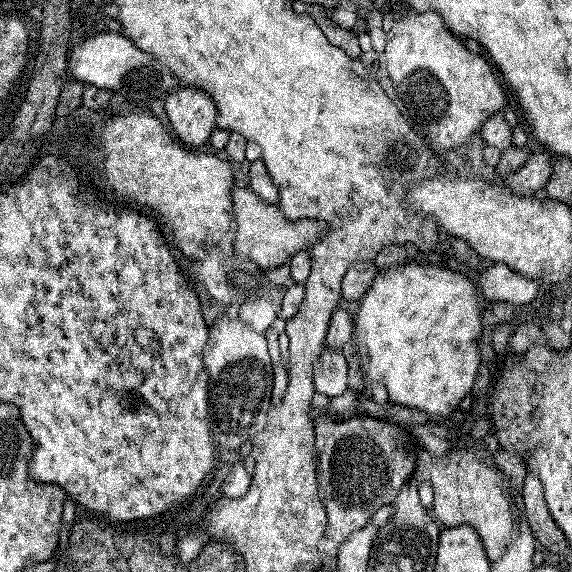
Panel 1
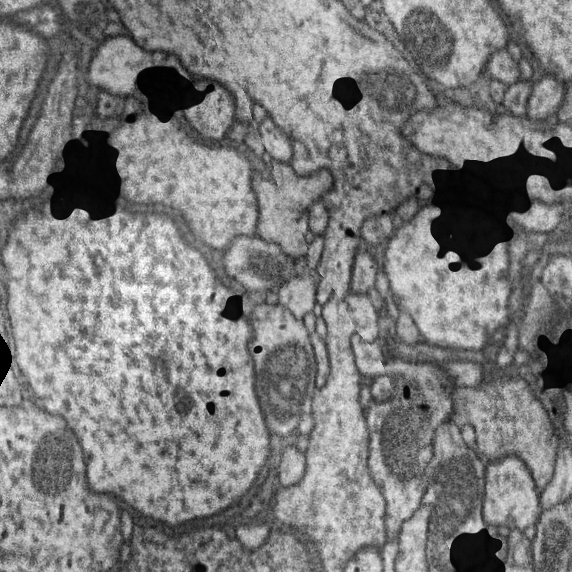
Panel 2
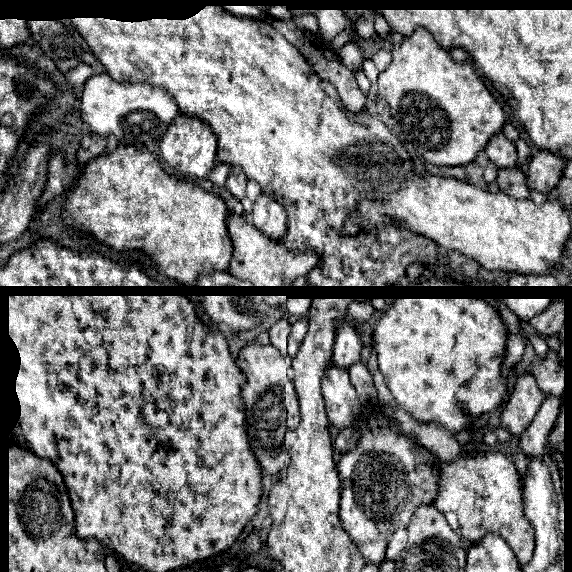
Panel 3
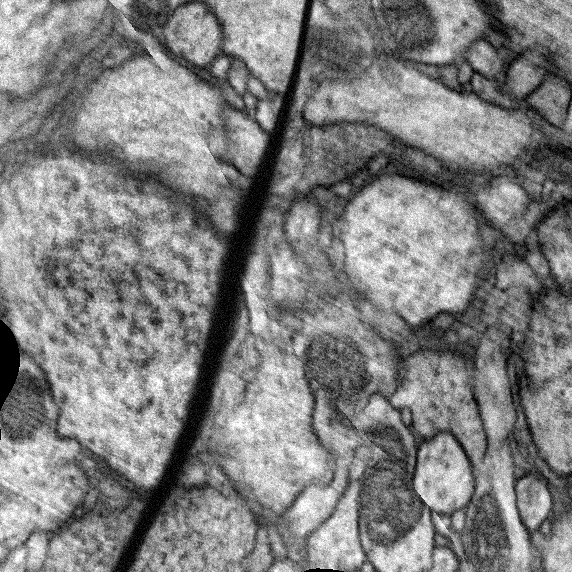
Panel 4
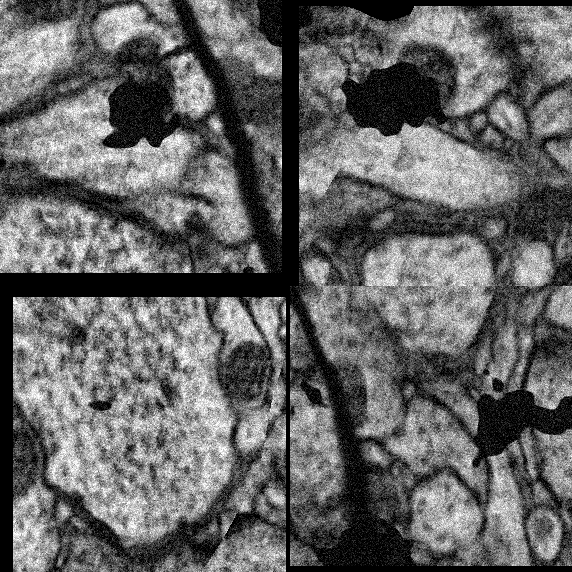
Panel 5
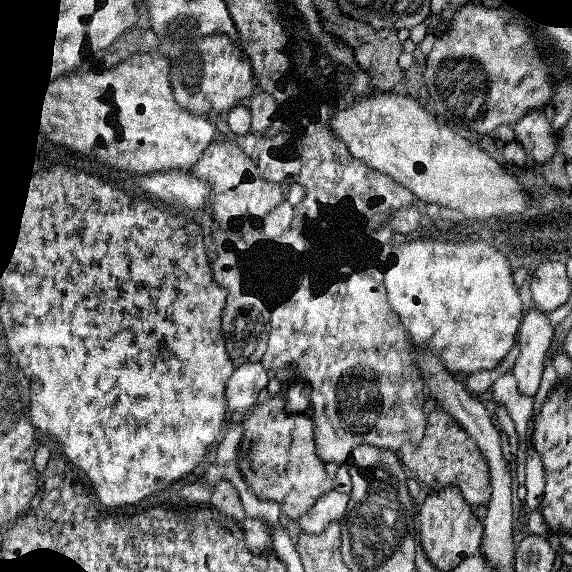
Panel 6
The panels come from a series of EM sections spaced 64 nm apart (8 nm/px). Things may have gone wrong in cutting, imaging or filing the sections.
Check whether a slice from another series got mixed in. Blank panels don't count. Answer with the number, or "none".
none

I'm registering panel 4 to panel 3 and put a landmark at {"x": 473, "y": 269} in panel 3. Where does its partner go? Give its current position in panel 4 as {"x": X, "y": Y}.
{"x": 437, "y": 169}

